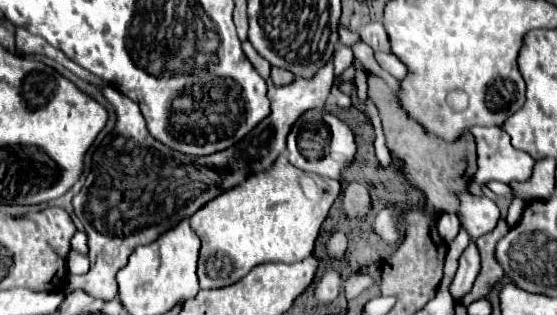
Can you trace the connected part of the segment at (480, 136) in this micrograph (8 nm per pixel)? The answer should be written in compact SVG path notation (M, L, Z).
M471 127L469 129L477 143L477 155L479 155L479 169L473 177L475 183L481 187L491 181L527 181L533 173L535 161L527 155L515 149L509 141L509 135L505 135L499 127Z

